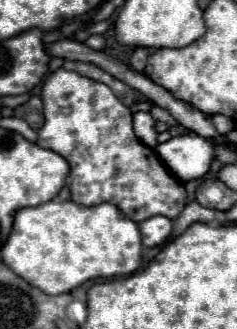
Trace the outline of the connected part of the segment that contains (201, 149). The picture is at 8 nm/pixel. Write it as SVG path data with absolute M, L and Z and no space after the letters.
M198 134L174 136L164 144L156 146L156 152L162 156L166 166L178 176L178 180L188 182L202 178L214 158L214 146Z

